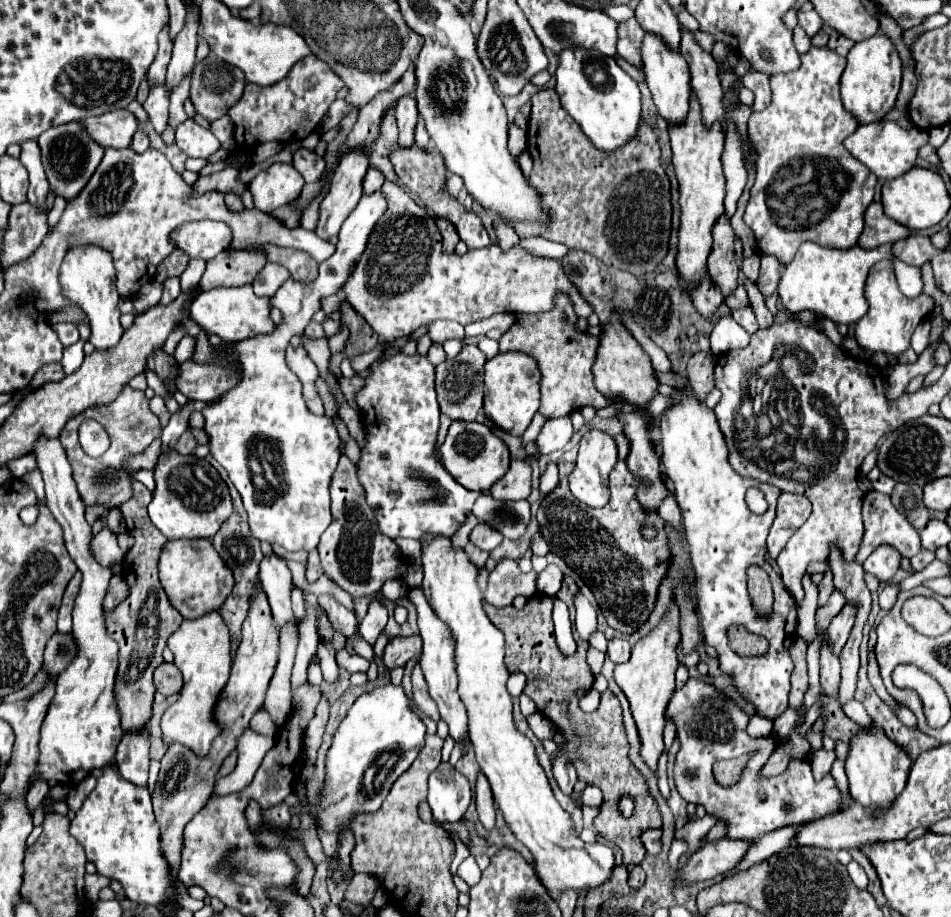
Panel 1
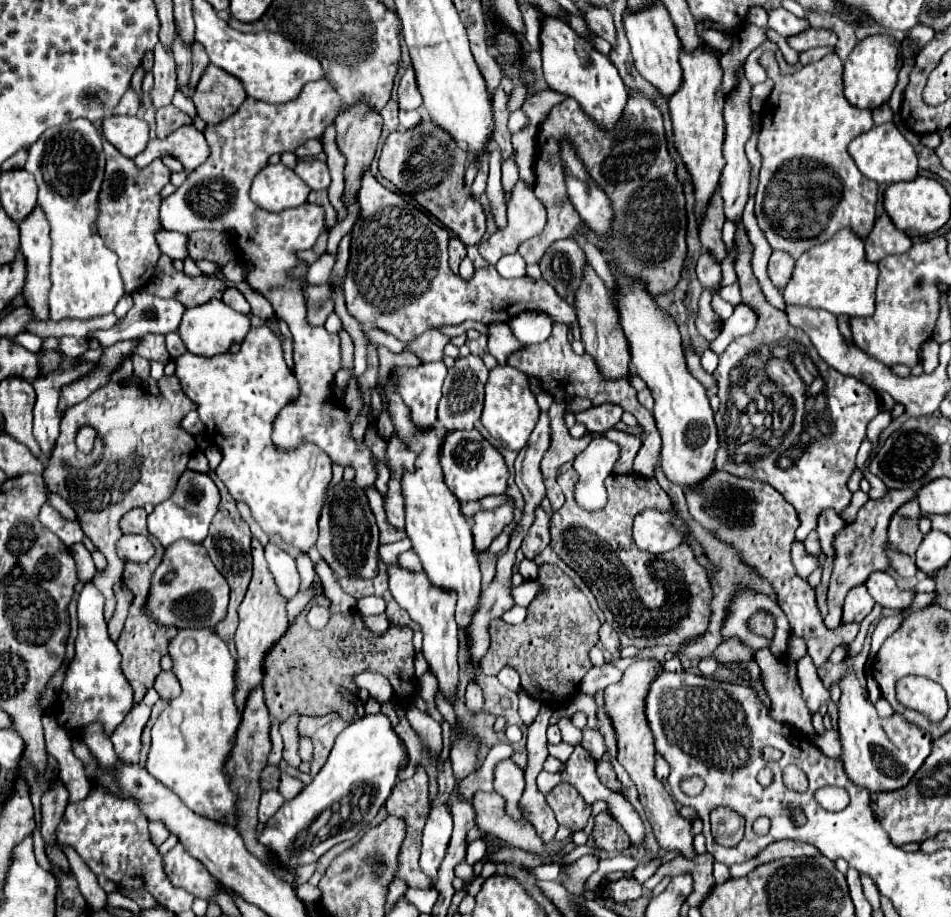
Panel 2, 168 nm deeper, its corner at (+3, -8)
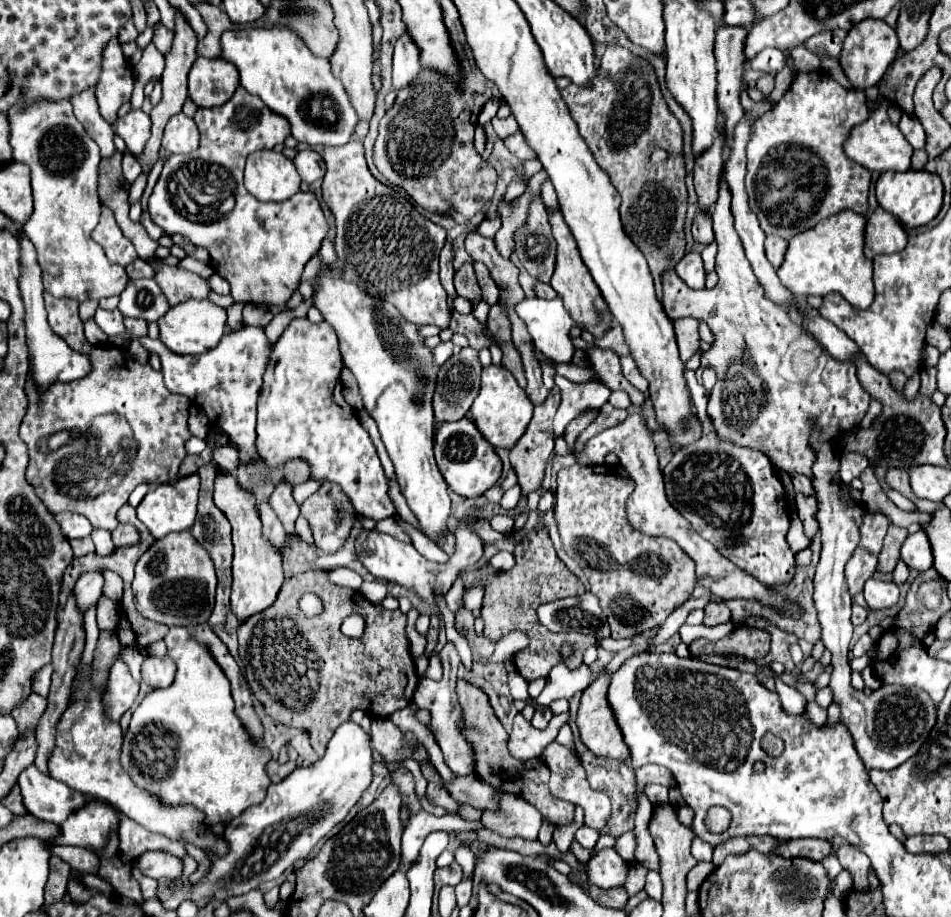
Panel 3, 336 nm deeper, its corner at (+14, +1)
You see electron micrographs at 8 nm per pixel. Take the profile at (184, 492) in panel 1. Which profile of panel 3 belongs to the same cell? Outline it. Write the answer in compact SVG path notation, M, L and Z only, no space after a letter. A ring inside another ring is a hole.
M189 475L183 477L179 481L175 481L173 485L159 485L157 489L151 489L145 499L141 501L141 505L137 507L137 517L145 523L145 527L149 529L149 533L155 539L163 539L169 533L175 531L187 531L193 527L195 521L195 513L197 513L197 493L199 493L199 475Z

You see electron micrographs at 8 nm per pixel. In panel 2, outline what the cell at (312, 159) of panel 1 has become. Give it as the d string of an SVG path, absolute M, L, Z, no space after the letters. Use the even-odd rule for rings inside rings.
M318 158L300 160L296 164L294 172L310 186L310 190L326 190L330 186L328 166L326 166L326 162L320 162Z

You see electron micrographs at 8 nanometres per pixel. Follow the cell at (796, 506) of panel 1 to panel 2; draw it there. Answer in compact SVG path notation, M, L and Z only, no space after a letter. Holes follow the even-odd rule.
M716 470L708 480L704 480L704 484L686 490L686 500L694 520L698 520L718 540L728 542L740 550L744 554L744 562L754 566L772 584L778 596L778 604L792 626L792 634L806 642L808 654L812 656L818 670L824 668L836 646L856 638L858 624L842 624L836 630L826 628L816 606L814 588L796 576L790 562L790 548L800 520L796 516L796 508L792 508L792 504L788 504L780 492L776 492L770 484L758 480L740 480L728 472Z

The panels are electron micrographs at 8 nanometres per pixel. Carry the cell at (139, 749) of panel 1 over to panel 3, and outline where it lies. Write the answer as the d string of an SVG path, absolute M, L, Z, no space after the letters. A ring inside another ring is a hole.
M121 653L111 665L107 693L105 693L105 711L113 721L119 721L121 715L133 705L139 691L139 683L131 677L127 663L121 659Z

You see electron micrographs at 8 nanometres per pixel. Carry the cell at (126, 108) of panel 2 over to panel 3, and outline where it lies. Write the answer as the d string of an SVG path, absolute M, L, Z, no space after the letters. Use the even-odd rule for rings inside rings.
M111 39L105 45L101 75L95 85L95 97L102 117L113 124L119 107L131 99L133 93L133 67L121 51L119 39Z

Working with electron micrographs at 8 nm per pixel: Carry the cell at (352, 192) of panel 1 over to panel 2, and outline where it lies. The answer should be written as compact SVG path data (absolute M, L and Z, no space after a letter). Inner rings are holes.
M364 102L344 110L344 114L340 114L336 120L336 142L340 152L346 156L346 168L344 168L344 194L342 194L342 204L346 208L356 204L356 188L360 188L360 176L364 174L364 170L370 168L370 162L374 158L376 152L376 144L380 138L380 128L382 128L382 118L380 114L374 114L368 110L368 106Z

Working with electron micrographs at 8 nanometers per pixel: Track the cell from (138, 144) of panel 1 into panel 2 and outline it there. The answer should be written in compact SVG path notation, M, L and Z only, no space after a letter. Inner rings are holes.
M188 124L182 126L182 130L172 132L164 140L150 140L148 148L133 160L138 166L148 166L154 158L164 156L174 156L184 164L186 172L192 172L206 162L206 158L210 156L210 148L204 134L198 132L192 124Z

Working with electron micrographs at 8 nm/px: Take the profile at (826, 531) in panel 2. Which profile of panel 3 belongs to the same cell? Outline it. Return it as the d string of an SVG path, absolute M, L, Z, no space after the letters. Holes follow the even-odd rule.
M791 475L791 481L793 481L793 487L797 493L803 493L803 495L813 495L813 485L811 485L811 479L807 475Z

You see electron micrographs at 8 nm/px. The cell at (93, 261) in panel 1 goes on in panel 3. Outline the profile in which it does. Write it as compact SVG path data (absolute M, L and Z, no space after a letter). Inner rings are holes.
M21 95L17 105L9 109L7 119L13 161L31 167L35 211L23 225L23 231L35 245L45 291L53 297L99 301L115 295L115 289L125 289L125 283L129 283L125 269L109 263L103 247L91 239L91 231L101 217L97 195L97 165L101 155L97 143L73 115L71 103L43 99L27 103L27 97Z

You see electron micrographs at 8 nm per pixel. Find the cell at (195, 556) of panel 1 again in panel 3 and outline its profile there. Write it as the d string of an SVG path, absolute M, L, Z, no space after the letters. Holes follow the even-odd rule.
M189 531L171 533L155 541L137 561L133 591L137 611L151 621L163 625L183 625L193 627L205 623L213 611L215 603L215 569L209 553L193 539ZM189 619L189 621L175 621Z

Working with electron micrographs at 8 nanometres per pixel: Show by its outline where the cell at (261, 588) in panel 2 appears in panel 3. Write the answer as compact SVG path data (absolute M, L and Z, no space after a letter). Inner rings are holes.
M221 473L215 479L215 491L213 491L215 505L225 513L233 527L233 593L231 593L231 609L237 615L239 621L249 619L255 613L265 611L265 607L273 605L273 599L277 599L277 593L285 581L283 569L281 569L281 553L277 547L273 547L265 537L261 529L261 519L255 507L253 493L239 487L237 479L233 475Z

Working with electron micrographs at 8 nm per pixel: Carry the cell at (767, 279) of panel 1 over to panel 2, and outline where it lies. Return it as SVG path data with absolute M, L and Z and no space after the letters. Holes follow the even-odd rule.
M780 250L772 252L770 262L768 262L768 276L776 288L782 290L788 284L792 276L792 268L794 268L794 260L790 254L780 252Z

